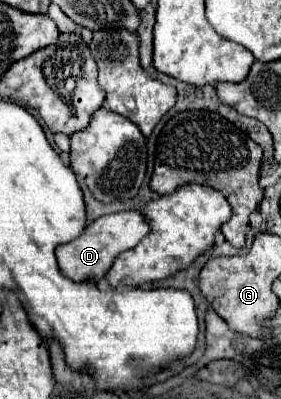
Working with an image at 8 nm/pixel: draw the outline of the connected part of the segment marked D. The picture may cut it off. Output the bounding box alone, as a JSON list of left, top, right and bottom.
[56,210,150,282]

